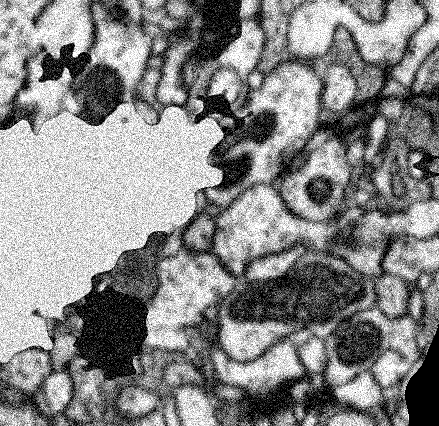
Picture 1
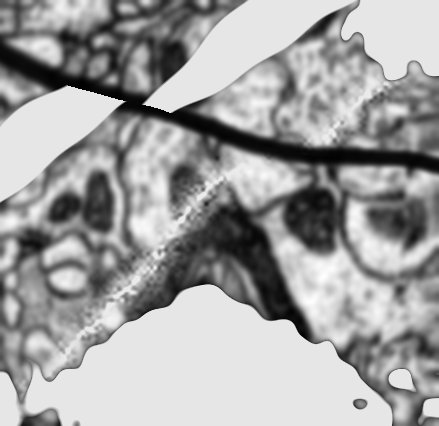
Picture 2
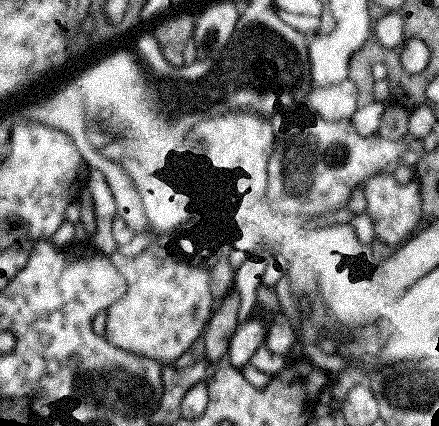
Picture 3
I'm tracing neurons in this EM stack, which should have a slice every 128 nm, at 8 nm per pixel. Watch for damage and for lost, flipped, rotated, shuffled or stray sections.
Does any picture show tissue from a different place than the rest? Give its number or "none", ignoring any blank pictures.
none

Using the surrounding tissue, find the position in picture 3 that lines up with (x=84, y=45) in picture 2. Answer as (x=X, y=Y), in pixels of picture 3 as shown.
(x=277, y=334)

